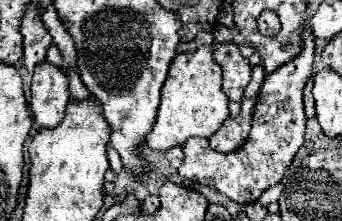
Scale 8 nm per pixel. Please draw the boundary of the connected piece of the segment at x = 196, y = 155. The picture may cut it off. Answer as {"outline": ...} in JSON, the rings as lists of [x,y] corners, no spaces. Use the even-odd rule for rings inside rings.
{"outline":[[[304,21],[300,55],[284,63],[280,69],[268,73],[262,83],[246,145],[232,153],[216,153],[214,149],[210,149],[208,139],[192,137],[184,145],[186,157],[180,175],[204,185],[208,185],[208,181],[218,181],[218,191],[222,191],[236,203],[258,201],[258,197],[268,187],[282,179],[284,171],[292,163],[292,157],[304,143],[306,115],[302,107],[302,89],[308,77],[312,75],[312,63],[314,63],[314,35],[308,27],[308,21]]]}

